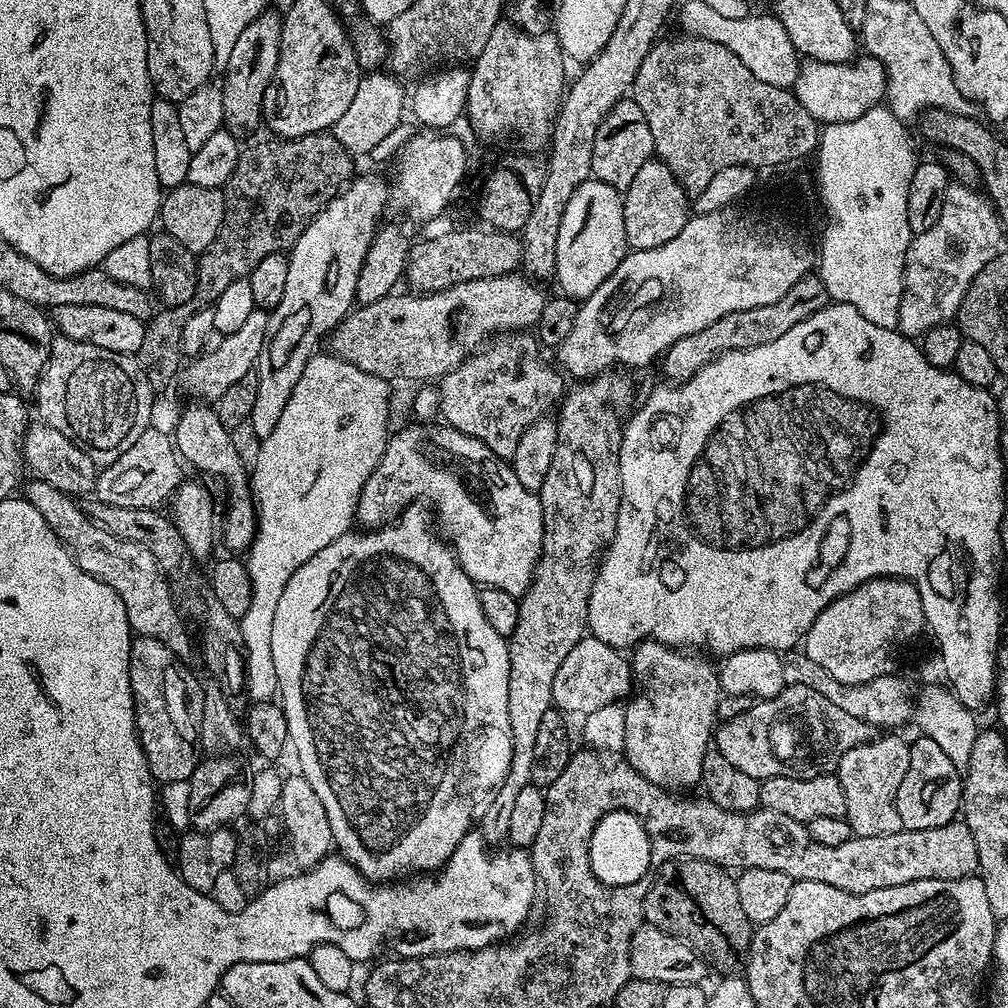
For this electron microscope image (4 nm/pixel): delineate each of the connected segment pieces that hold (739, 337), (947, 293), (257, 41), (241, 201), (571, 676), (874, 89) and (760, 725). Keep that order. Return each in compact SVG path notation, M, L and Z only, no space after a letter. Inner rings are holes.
M819 275L803 276L778 302L770 302L770 306L754 306L750 310L734 310L734 314L726 314L726 318L718 318L718 322L710 322L706 330L698 330L698 334L690 334L678 342L674 342L663 353L664 372L669 381L683 382L700 370L704 364L709 364L723 352L744 350L754 346L766 346L766 342L774 342L774 338L782 338L790 326L798 326L800 320L806 319L818 309L829 303L828 291Z
M959 182L949 183L946 190L946 198L942 201L942 214L938 214L938 222L934 222L934 226L930 226L930 230L922 230L915 233L910 246L906 250L906 258L904 259L904 289L902 290L902 302L898 310L898 328L899 331L909 338L923 337L924 333L929 332L934 326L955 321L958 310L962 306L962 298L966 298L966 290L970 290L970 282L974 282L974 278L982 270L982 266L986 266L986 262L993 260L1002 251L1002 244L1000 244L1002 233L1000 230L1000 219L996 216L996 209L992 207L991 203L979 191L976 193L976 190L975 187Z
M264 10L253 15L256 17L237 34L236 41L228 48L228 61L224 64L224 80L222 79L222 114L224 128L237 138L250 135L262 124L264 95L276 73L280 53L282 16L279 11L272 11Z
M325 130L295 138L267 139L241 151L234 172L222 187L225 201L218 237L206 250L197 255L195 292L188 301L188 308L192 308L194 313L215 304L230 284L247 278L263 258L274 252L291 251L298 238L305 232L306 226L343 190L354 175L353 153L345 149L331 131Z
M586 634L566 654L565 661L558 668L557 677L554 678L553 705L566 714L572 712L585 716L599 707L627 699L633 691L635 680L631 661L621 651L594 635Z
M867 54L861 55L855 62L843 64L809 59L801 63L794 85L798 102L802 102L806 110L810 110L817 122L824 124L858 118L866 110L877 107L885 99L887 90L888 75L884 72L884 65Z
M790 684L778 695L771 696L769 700L756 700L753 707L745 713L721 723L714 733L714 748L722 754L722 758L738 766L742 774L750 774L750 778L755 780L763 782L775 776L805 780L835 773L846 750L854 750L854 746L866 743L873 739L873 736L872 725L862 722L862 718L846 714L846 710L834 706L834 702L830 702L830 698L824 697L823 694L818 694L818 690L810 690L810 686L801 684Z

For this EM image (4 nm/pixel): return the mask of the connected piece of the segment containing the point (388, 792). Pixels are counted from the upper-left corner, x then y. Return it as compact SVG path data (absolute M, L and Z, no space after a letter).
M409 506L405 508L395 522L385 524L375 530L359 530L360 532L350 530L345 536L340 536L334 542L330 542L330 546L326 546L326 550L318 550L318 554L314 554L314 558L310 558L308 562L298 566L298 570L294 570L290 582L286 582L286 590L282 590L282 598L278 598L278 606L274 610L274 627L272 627L270 633L270 650L274 650L274 674L278 674L278 682L280 683L278 700L286 714L291 751L296 751L296 756L300 759L299 771L306 778L306 782L310 782L310 786L314 786L318 798L322 798L322 806L326 806L326 818L330 818L332 842L338 849L339 855L343 856L345 860L350 861L366 879L373 882L392 882L397 878L407 877L409 874L432 874L437 870L443 869L444 865L447 864L454 854L454 850L462 842L462 838L479 821L480 816L486 813L491 802L497 797L498 790L502 787L502 782L506 781L506 776L510 770L510 758L512 757L510 710L508 709L510 654L508 653L507 639L500 636L498 630L494 630L494 626L490 626L490 622L486 620L486 614L482 612L482 602L480 601L477 584L460 569L460 563L456 561L456 554L452 551L451 547L439 535L436 537L432 533L434 520L430 515L429 509L427 507L424 507L425 509L420 507L424 506Z

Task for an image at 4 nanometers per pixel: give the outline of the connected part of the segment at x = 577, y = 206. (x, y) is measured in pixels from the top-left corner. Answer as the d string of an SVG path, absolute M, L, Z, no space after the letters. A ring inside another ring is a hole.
M595 178L579 184L578 190L571 195L563 211L558 230L557 261L555 262L555 283L563 295L582 302L594 292L618 268L627 256L629 244L624 230L623 195L617 188Z

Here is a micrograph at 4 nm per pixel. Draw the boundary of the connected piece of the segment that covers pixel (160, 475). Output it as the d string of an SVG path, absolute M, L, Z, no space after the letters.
M149 426L142 438L138 438L138 442L126 450L126 454L118 457L113 464L99 469L95 499L110 506L159 509L171 501L182 483L180 466L182 467L182 460L177 455L173 437L168 432L159 432L156 426Z

